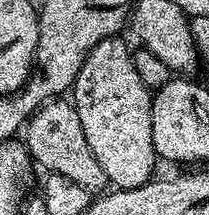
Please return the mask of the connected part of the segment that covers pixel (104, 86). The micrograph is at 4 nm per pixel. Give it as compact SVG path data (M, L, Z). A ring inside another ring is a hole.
M122 37L100 41L82 62L82 68L72 88L72 102L80 113L80 125L84 125L84 137L88 137L88 145L92 153L96 153L96 161L100 161L107 180L115 188L139 187L150 182L155 174L156 156L152 145L151 98L151 88L144 86L139 75L136 74L131 48L126 48Z

